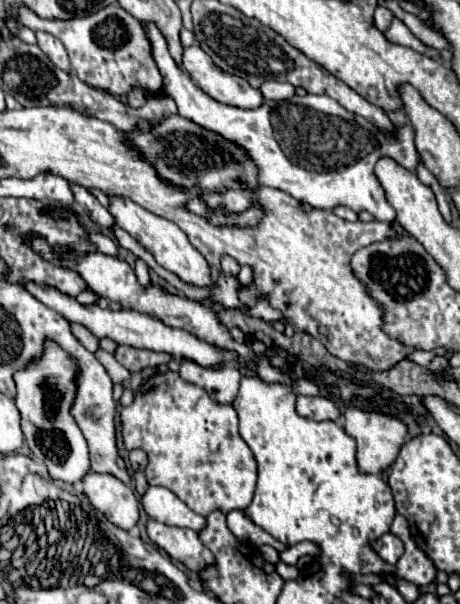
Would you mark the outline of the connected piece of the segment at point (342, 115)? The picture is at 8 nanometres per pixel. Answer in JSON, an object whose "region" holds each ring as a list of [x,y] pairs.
{"region":[[[146,22],[146,30],[152,46],[152,58],[164,78],[164,92],[174,98],[180,116],[194,120],[202,128],[218,132],[226,140],[242,144],[242,148],[246,148],[250,158],[258,164],[258,180],[262,180],[264,186],[284,190],[314,208],[330,208],[330,192],[346,192],[344,204],[348,208],[364,208],[380,222],[396,220],[396,212],[386,202],[384,188],[374,174],[374,164],[382,156],[388,156],[402,168],[416,174],[416,134],[410,124],[396,128],[394,136],[390,136],[366,118],[348,112],[330,96],[314,94],[304,98],[292,96],[284,102],[264,102],[254,110],[220,104],[210,100],[210,96],[206,96],[174,62],[166,36],[160,32],[160,28],[154,22]]]}

